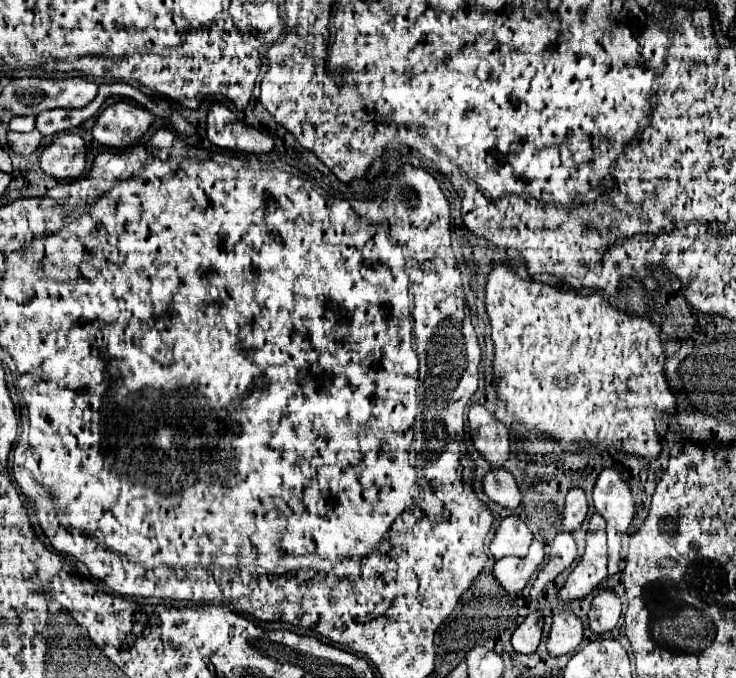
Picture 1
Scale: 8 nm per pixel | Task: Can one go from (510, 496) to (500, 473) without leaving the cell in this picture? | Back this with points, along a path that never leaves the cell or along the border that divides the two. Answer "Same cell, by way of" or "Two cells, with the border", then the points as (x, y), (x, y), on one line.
Same cell, by way of (506, 485)

